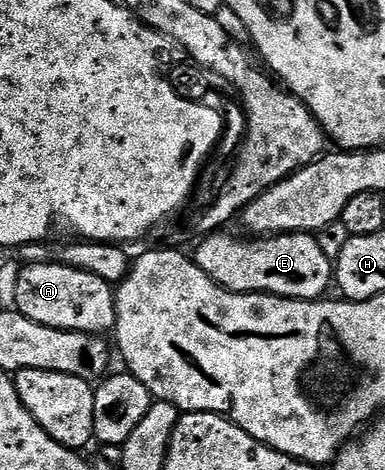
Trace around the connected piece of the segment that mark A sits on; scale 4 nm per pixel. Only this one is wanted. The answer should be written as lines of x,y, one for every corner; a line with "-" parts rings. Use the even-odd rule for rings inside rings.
29,262
21,269
16,310
34,320
34,324
42,324
46,328
101,336
116,329
116,291
113,283
61,262

